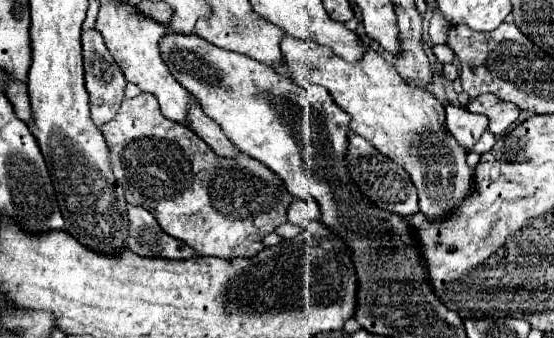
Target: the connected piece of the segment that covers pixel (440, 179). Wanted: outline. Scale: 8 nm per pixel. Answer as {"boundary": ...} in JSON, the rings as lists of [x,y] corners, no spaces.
{"boundary":[[[285,34],[281,52],[291,82],[301,86],[303,82],[311,82],[327,88],[333,102],[351,116],[351,132],[369,140],[381,154],[411,174],[419,192],[419,208],[429,220],[449,214],[471,194],[473,174],[465,162],[467,150],[449,136],[445,128],[445,108],[429,90],[409,88],[395,66],[385,62],[385,58],[369,46],[359,62],[345,62],[327,46]]]}

